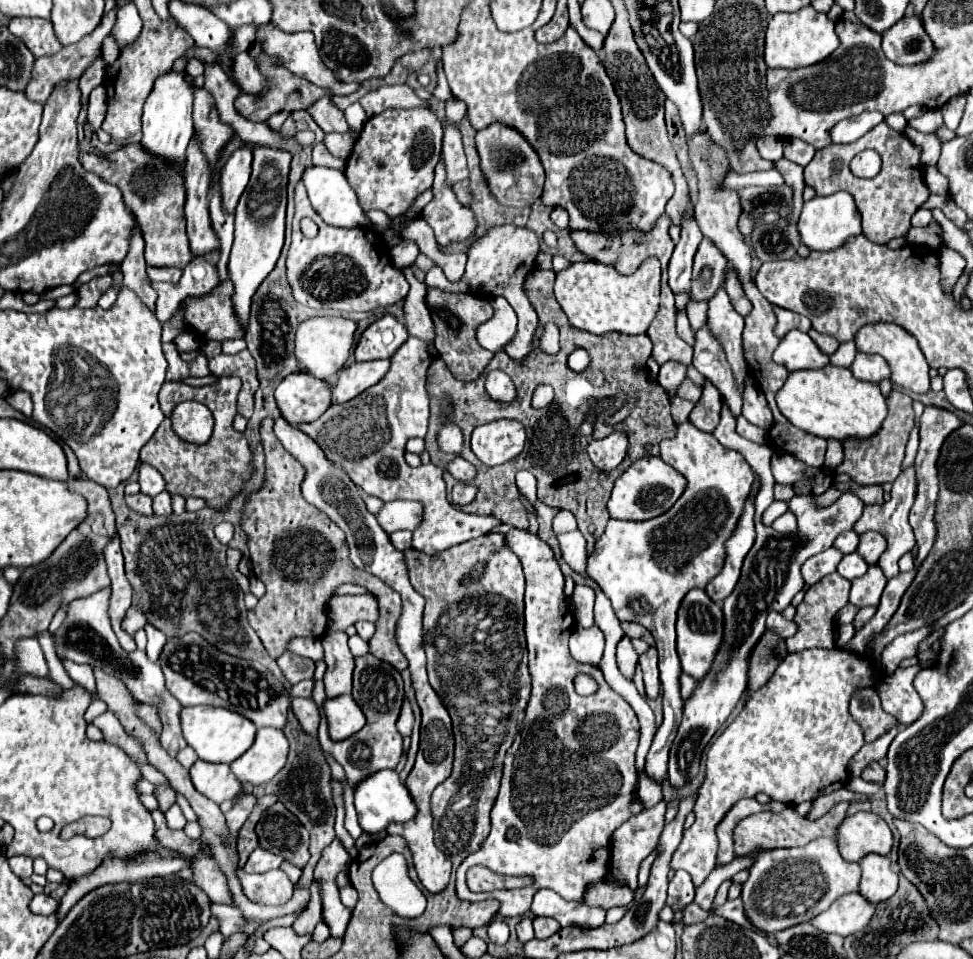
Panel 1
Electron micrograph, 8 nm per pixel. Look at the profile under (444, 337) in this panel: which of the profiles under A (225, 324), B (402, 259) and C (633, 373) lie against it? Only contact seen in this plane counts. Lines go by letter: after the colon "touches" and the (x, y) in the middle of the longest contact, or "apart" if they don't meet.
A: apart
B: apart
C: touches (458, 378)

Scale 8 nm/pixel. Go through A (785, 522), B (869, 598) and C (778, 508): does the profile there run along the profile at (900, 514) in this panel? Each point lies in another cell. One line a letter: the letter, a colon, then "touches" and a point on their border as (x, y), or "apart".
A: apart
B: touches (882, 571)
C: apart

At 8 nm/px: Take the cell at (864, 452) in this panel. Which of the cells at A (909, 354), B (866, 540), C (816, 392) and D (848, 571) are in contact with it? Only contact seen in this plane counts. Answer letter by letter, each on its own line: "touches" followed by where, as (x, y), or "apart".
A: touches (900, 388)
B: apart
C: touches (877, 431)
D: apart

